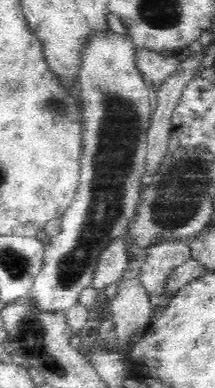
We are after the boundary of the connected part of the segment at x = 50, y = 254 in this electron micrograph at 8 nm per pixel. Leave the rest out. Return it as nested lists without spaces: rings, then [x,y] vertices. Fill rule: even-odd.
[[[114,31],[100,32],[92,36],[84,48],[80,72],[80,111],[81,111],[81,153],[79,160],[79,183],[68,208],[61,216],[60,230],[47,238],[45,264],[36,276],[27,298],[28,312],[64,313],[79,303],[80,294],[89,287],[95,276],[98,260],[109,242],[125,236],[128,221],[133,215],[139,200],[140,182],[144,176],[147,159],[147,132],[151,123],[149,90],[151,86],[143,79],[135,67],[136,46],[130,35]]]

